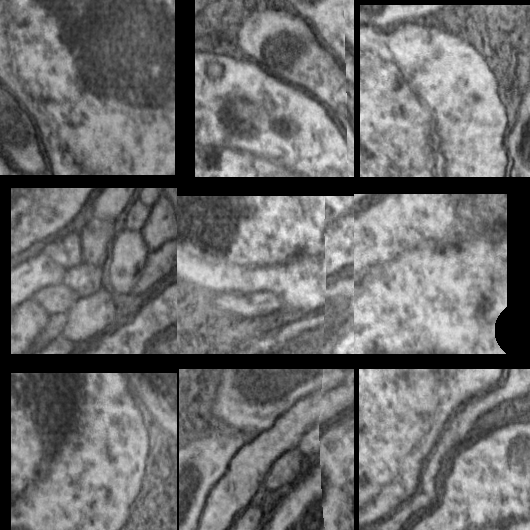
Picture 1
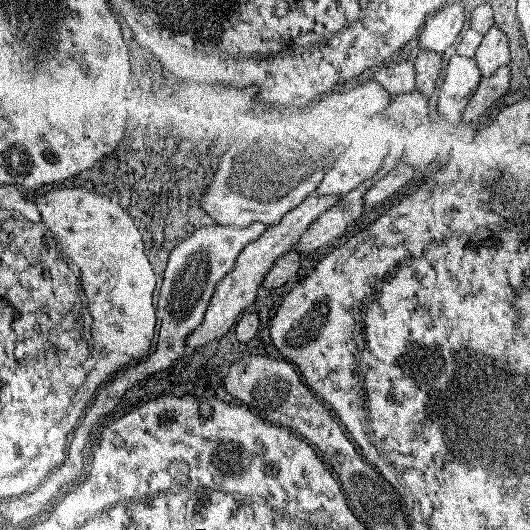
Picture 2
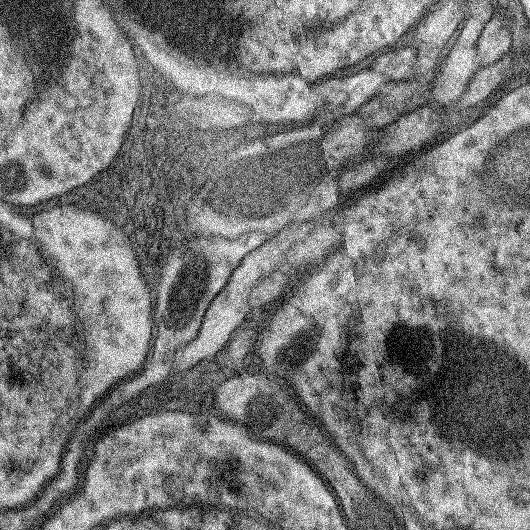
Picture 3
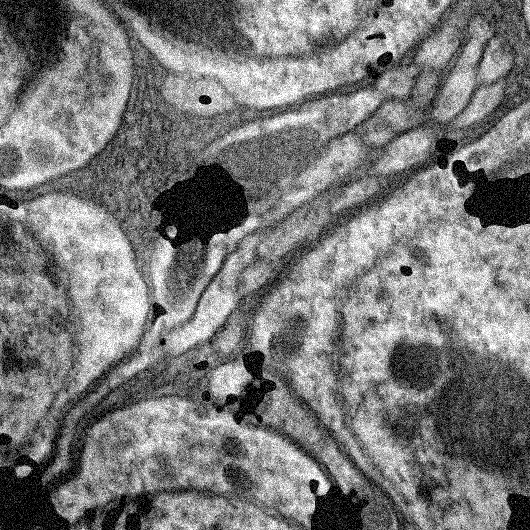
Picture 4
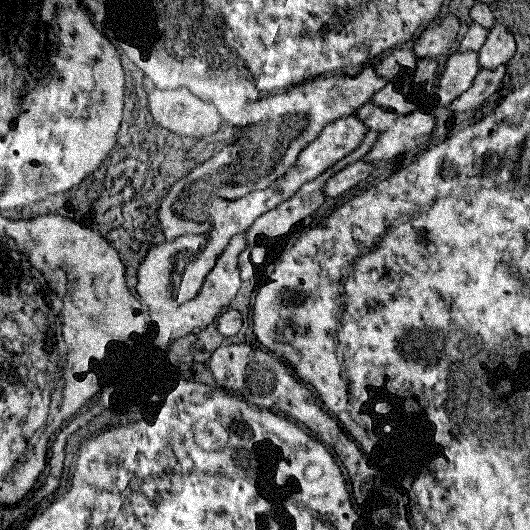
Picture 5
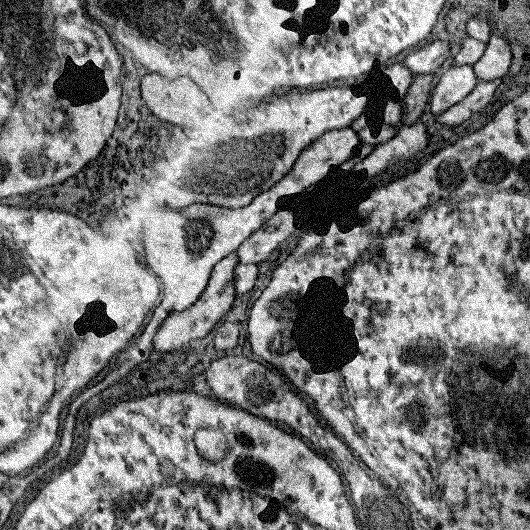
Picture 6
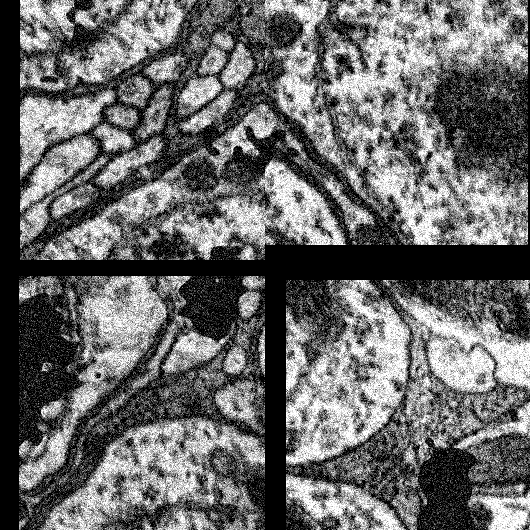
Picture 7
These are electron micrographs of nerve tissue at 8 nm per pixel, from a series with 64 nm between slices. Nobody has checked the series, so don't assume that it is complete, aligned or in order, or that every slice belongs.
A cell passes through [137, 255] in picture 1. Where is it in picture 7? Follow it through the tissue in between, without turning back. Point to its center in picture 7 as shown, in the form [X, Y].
[200, 91]

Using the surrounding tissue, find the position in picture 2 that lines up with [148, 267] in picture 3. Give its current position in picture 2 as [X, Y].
[152, 252]

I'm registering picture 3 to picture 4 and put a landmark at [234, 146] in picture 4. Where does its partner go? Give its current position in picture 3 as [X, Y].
[238, 162]

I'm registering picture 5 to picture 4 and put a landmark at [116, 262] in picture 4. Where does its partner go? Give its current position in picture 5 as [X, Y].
[110, 282]

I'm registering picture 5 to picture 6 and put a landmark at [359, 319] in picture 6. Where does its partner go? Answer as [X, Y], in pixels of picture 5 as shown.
[358, 309]

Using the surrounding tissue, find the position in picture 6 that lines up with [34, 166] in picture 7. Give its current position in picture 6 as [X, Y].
[286, 161]

